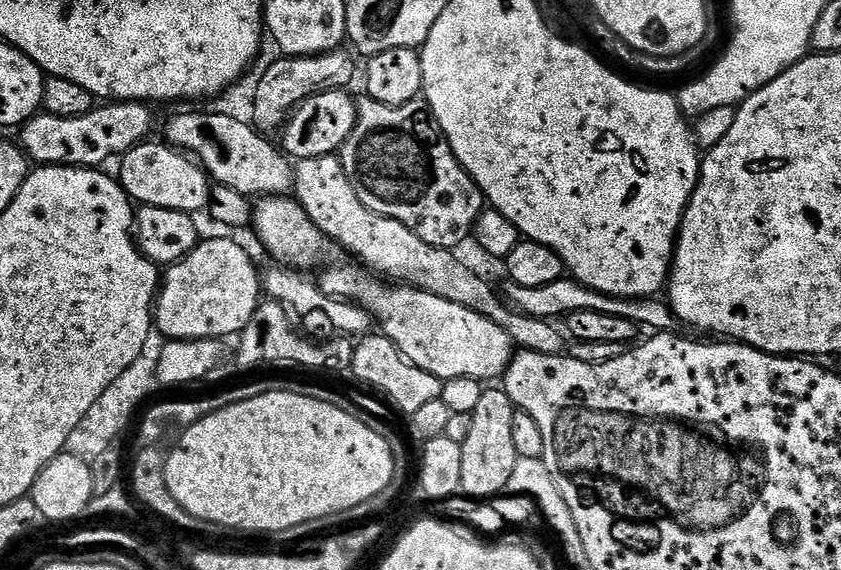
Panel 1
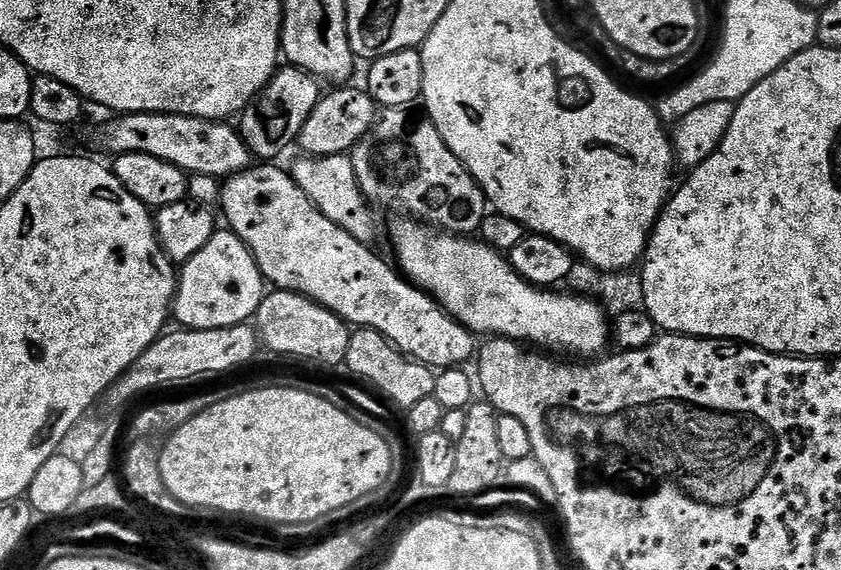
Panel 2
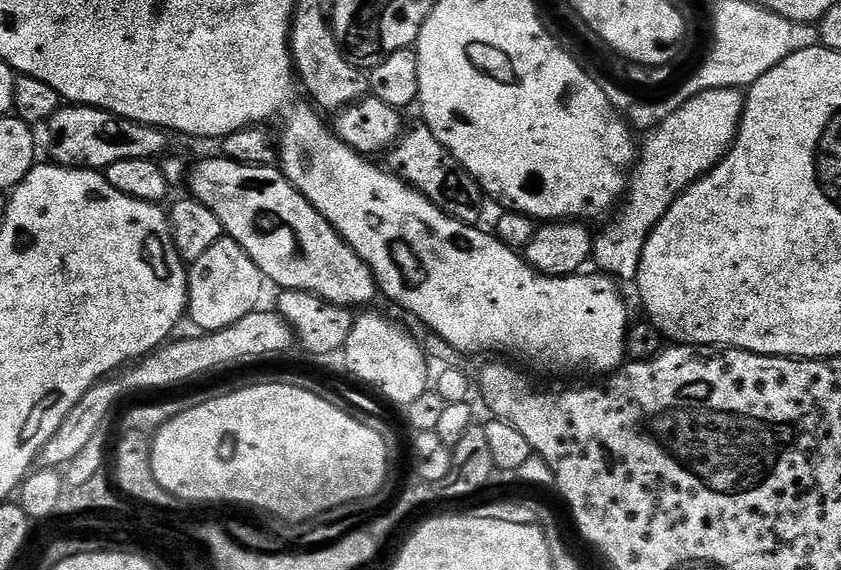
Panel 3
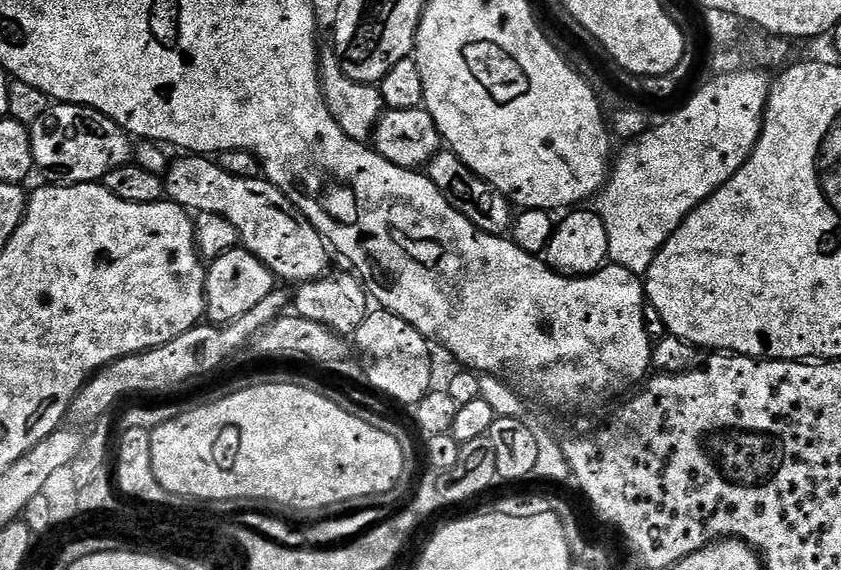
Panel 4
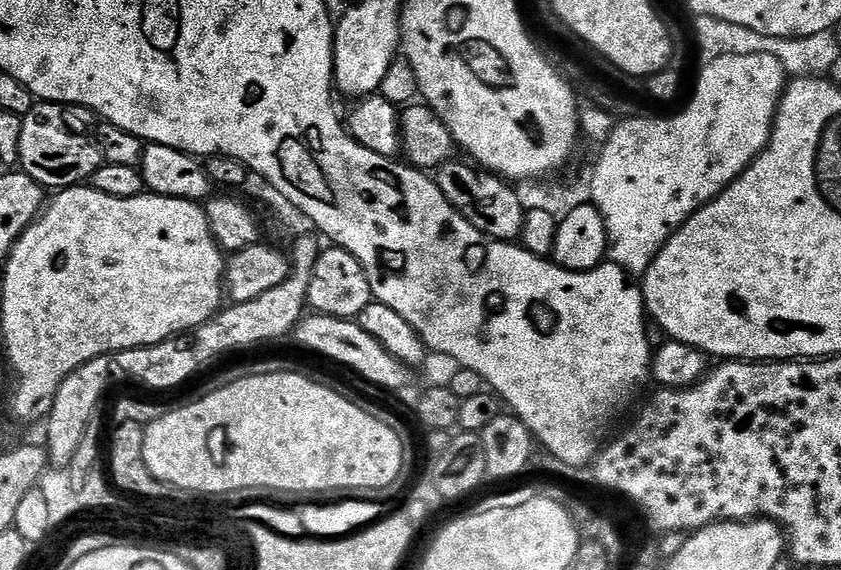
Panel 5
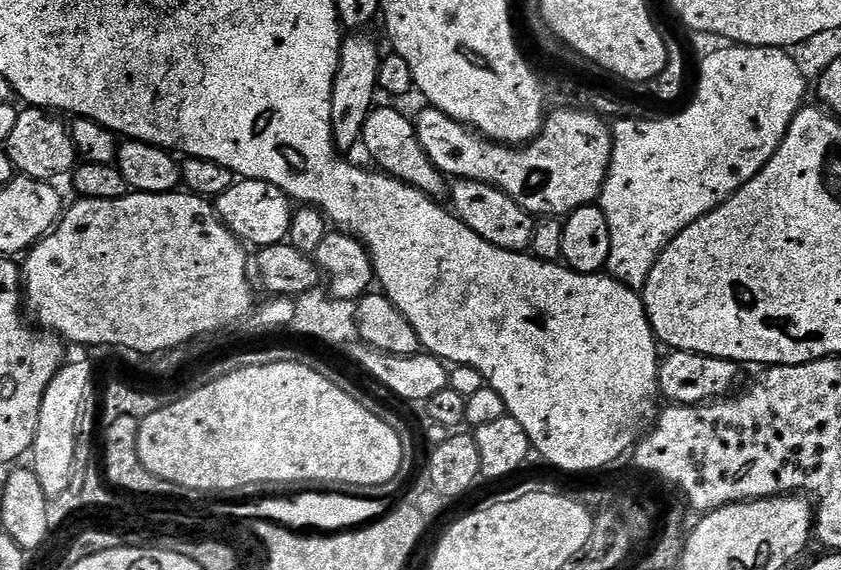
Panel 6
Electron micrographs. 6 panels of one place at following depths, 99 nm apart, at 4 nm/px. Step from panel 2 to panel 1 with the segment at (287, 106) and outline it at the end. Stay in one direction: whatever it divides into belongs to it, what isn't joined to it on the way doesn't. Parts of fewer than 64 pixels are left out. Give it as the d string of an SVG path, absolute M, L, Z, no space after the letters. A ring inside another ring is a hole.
M337 50L323 52L317 56L281 55L260 76L256 93L252 96L252 116L250 120L261 133L276 134L288 123L289 116L296 111L302 101L309 100L319 92L335 92L349 87L352 79L357 79L358 64L352 61L351 51Z

